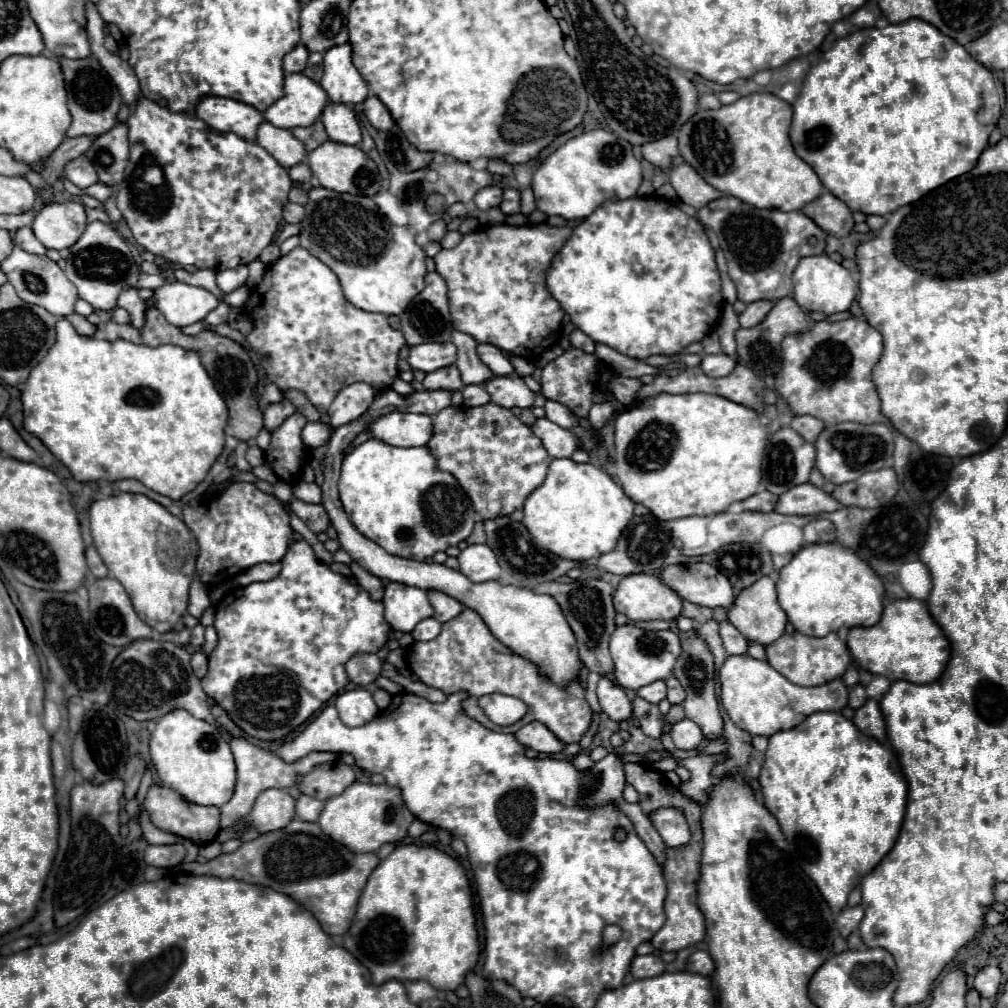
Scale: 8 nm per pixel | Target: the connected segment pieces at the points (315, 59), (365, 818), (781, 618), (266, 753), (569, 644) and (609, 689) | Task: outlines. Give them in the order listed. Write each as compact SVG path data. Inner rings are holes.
M310 54L308 56L308 66L304 68L304 74L308 76L308 78L312 78L314 82L318 82L320 78L322 78L322 54Z
M354 782L340 796L332 796L326 800L318 824L324 830L324 834L348 846L350 850L376 852L386 842L400 842L406 836L412 820L414 814L406 808L398 788L386 784Z
M764 576L764 578L758 578L752 586L744 588L730 614L728 614L728 620L748 638L748 640L754 640L754 642L760 642L762 646L766 646L768 642L774 642L782 632L784 632L784 626L786 626L786 612L780 608L778 604L778 594L776 594L776 584L770 576Z
M230 736L230 740L232 740L230 748L232 748L232 754L236 758L236 768L238 768L238 782L236 782L234 796L220 808L220 828L222 830L238 826L240 820L250 814L250 810L252 810L260 792L264 792L268 788L292 788L292 786L296 786L298 776L306 776L314 766L324 764L324 762L332 762L332 760L338 758L332 752L310 752L308 756L300 758L294 764L286 764L274 752L250 744L244 736Z
M392 388L382 390L372 406L366 410L366 414L362 414L360 418L338 426L326 446L326 456L322 460L324 466L324 482L322 482L322 506L326 508L330 522L334 524L336 532L338 532L338 542L340 546L352 556L352 560L360 562L368 572L372 572L378 578L386 578L392 582L400 582L400 584L408 584L408 586L416 586L422 590L440 590L452 598L456 598L460 604L464 604L466 608L476 610L486 626L492 630L492 634L504 642L512 652L520 654L522 658L528 658L532 662L536 662L536 666L556 684L568 684L574 676L580 674L580 658L578 658L578 646L576 646L576 638L572 634L572 628L568 626L558 602L548 596L548 594L536 594L530 588L520 588L514 584L502 584L498 580L492 582L482 582L482 584L474 584L468 578L464 578L464 574L460 574L458 570L452 570L444 564L436 562L418 562L418 560L408 560L408 558L400 558L400 556L392 556L386 550L382 550L380 546L376 546L376 542L364 538L350 522L348 514L342 508L340 496L338 496L338 478L340 478L340 466L342 466L342 458L346 448L352 444L352 440L366 430L368 424L372 424L376 418L390 414L394 410L398 412L418 412L418 414L438 414L442 408L450 406L450 398L452 392L450 390L422 390L422 392L412 392L410 396L400 396L396 394Z
M606 676L600 678L598 688L596 688L598 700L602 710L616 722L620 720L628 720L632 714L632 702L628 700L624 688L620 684L616 684L614 680L608 680Z

